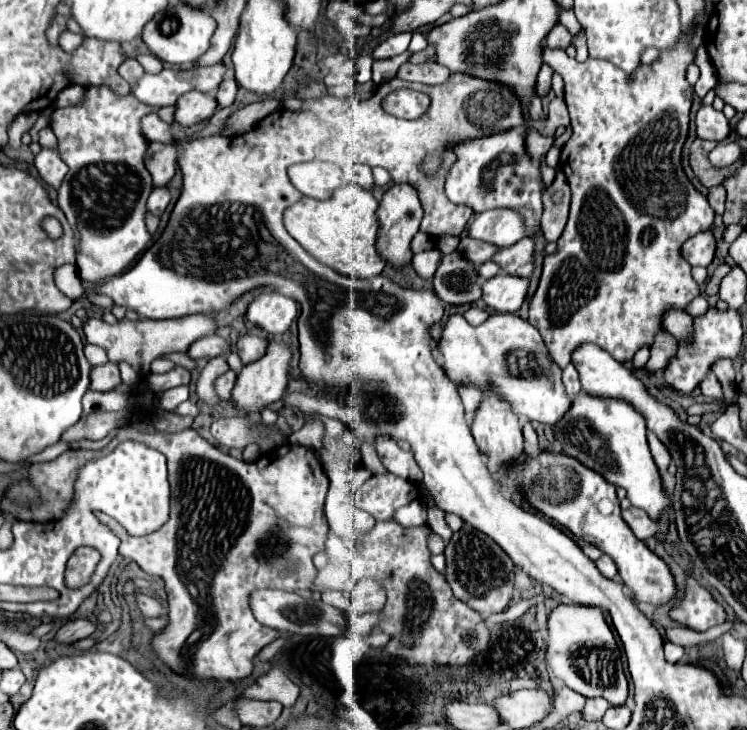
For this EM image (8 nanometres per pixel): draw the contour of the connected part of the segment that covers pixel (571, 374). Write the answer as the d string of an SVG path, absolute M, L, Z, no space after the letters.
M570 363L564 371L562 371L562 383L566 387L566 395L574 397L582 387L580 387L580 379L578 379L578 371L576 367Z

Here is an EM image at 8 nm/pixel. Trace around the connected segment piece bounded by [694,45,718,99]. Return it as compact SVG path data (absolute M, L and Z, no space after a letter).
M704 45L698 47L698 53L696 53L694 63L700 67L700 79L698 79L698 83L694 85L694 91L696 91L696 95L702 99L702 97L716 85L718 75L716 75L716 67L714 67L710 55L706 53L706 47L704 47Z

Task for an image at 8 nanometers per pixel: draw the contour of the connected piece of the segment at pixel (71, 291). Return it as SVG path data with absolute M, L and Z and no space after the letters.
M74 265L58 267L54 273L54 279L56 279L56 287L72 301L76 301L84 293L84 283L80 281L78 275L74 275Z

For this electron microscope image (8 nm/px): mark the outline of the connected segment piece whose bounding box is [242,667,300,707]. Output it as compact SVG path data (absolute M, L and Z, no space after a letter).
M274 667L270 673L260 677L252 687L248 687L242 695L254 699L276 699L284 707L292 707L300 695L300 689L280 669Z

